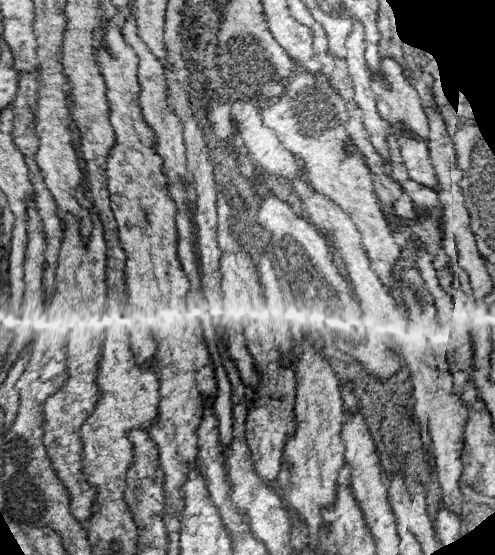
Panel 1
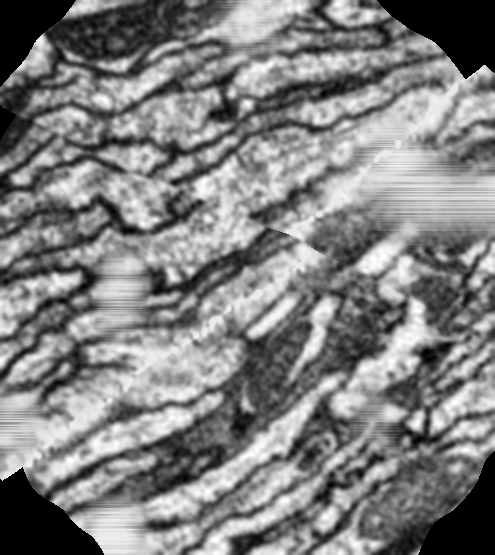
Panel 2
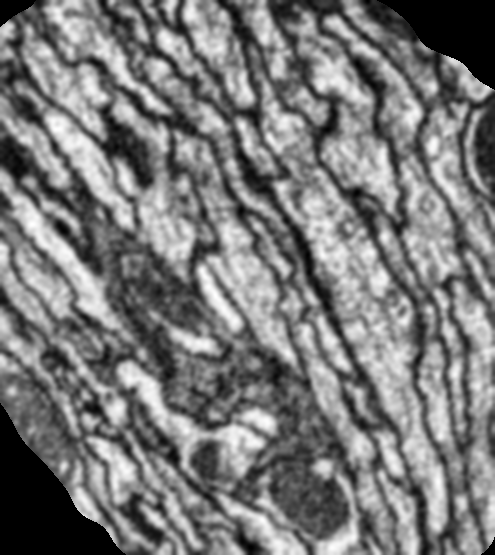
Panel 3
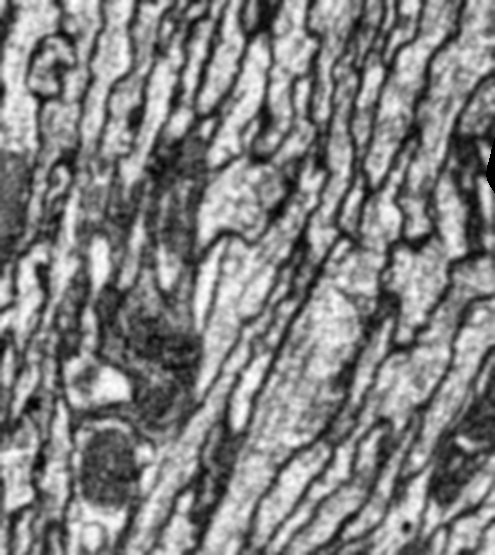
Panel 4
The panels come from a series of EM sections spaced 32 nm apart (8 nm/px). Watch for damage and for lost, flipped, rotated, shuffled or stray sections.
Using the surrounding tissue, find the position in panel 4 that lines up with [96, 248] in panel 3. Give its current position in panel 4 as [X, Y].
[179, 138]

